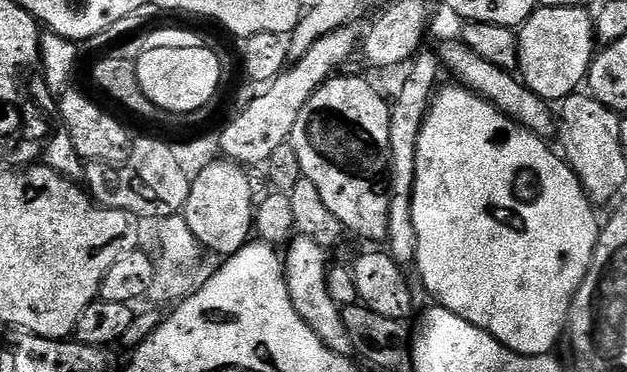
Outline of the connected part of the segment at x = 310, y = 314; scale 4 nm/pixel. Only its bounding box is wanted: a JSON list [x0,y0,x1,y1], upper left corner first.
[282,233,352,354]

